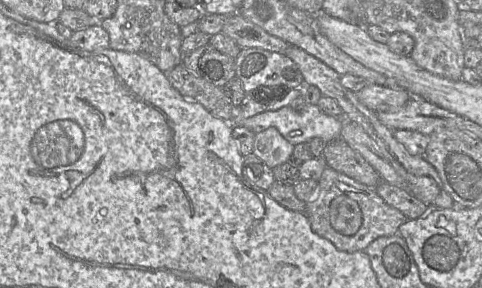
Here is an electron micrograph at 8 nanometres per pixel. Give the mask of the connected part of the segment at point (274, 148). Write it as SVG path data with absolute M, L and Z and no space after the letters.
M273 127L255 134L253 153L271 169L287 163L293 153L294 145L287 141Z

